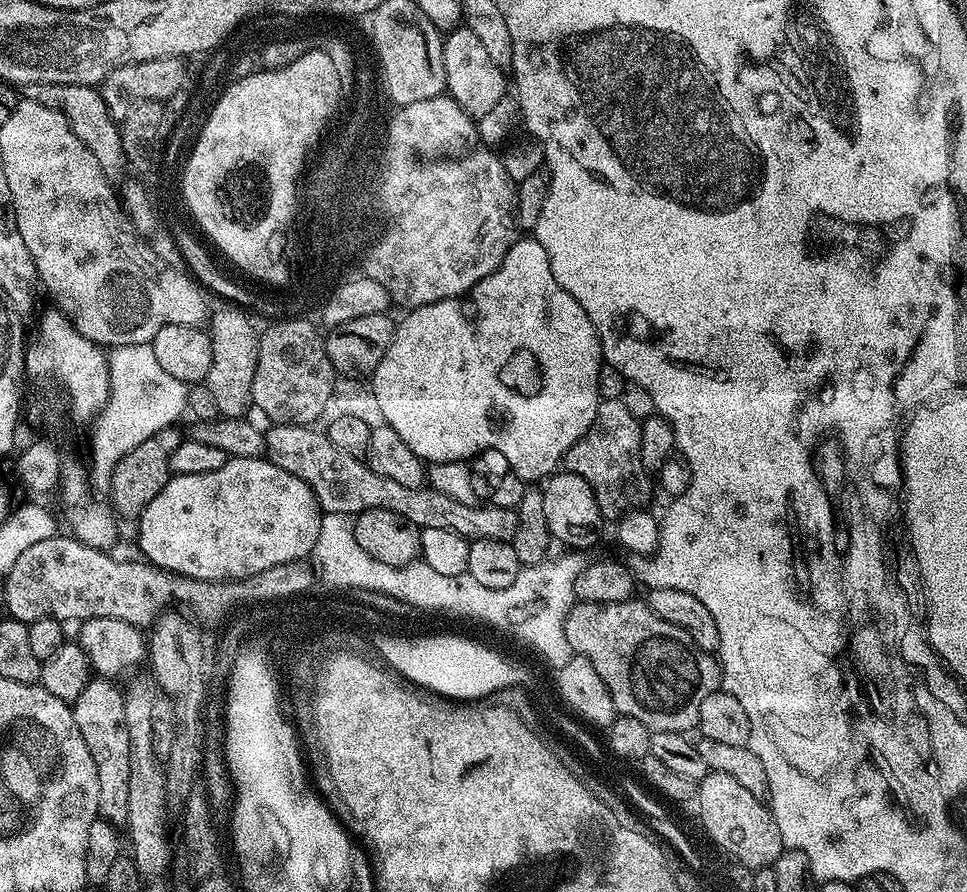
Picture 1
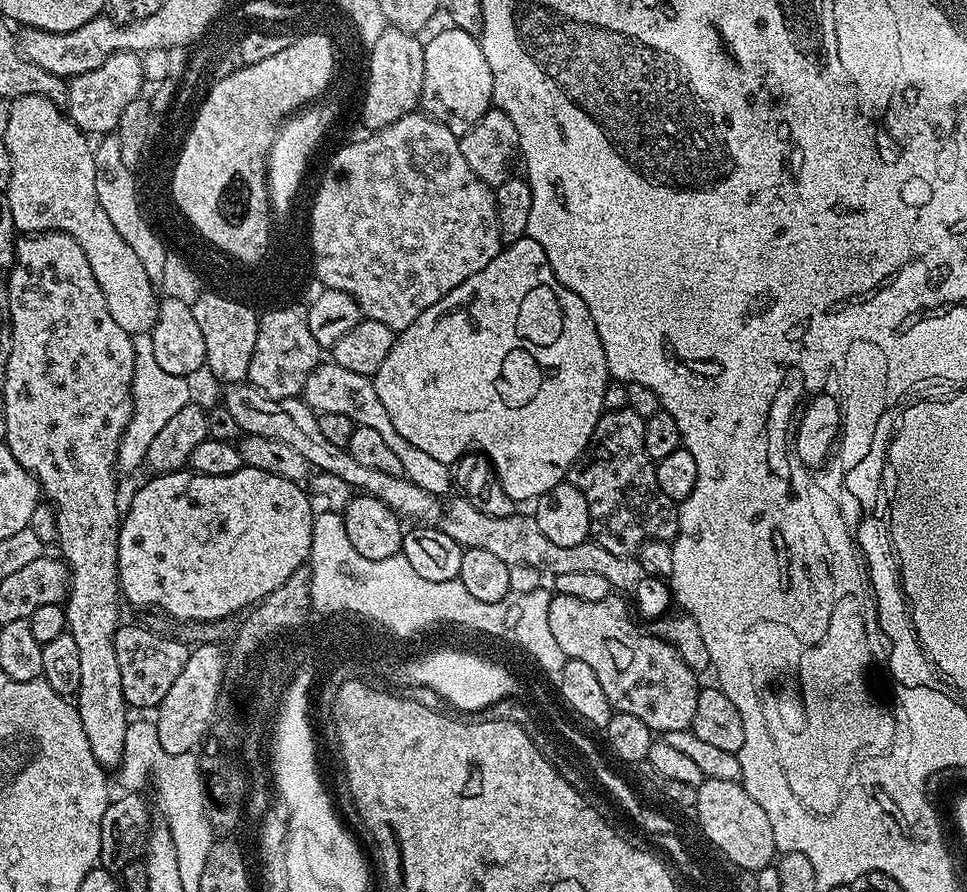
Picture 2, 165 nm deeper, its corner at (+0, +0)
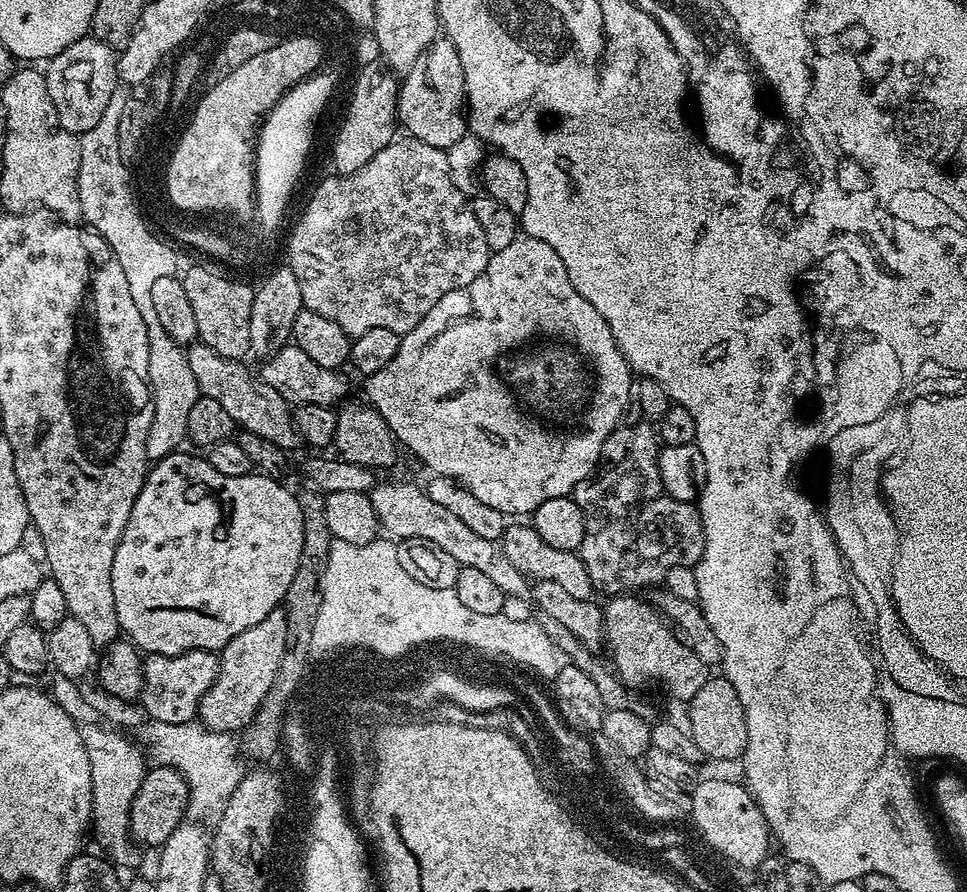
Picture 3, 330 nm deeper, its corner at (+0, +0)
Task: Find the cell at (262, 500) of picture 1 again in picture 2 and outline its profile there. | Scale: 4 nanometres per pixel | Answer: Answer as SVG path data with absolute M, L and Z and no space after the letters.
M247 466L239 468L234 474L225 476L197 476L187 471L165 472L151 477L149 484L144 484L136 492L128 512L123 513L120 521L120 537L118 538L118 577L119 587L125 601L129 600L136 608L161 608L168 616L173 616L179 622L206 624L214 620L227 620L235 617L235 612L243 613L260 603L278 586L294 574L294 570L305 567L312 554L312 517L314 515L313 501L307 491L303 492L300 484L290 482L286 478L278 478L278 474L266 474L266 470L254 470Z

